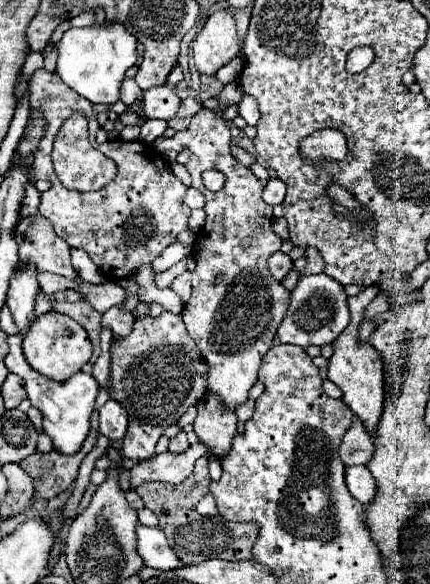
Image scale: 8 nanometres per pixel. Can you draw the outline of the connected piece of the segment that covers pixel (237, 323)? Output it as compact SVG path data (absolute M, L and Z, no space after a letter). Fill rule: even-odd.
M203 109L197 113L197 117L191 121L187 131L175 133L173 137L159 137L153 141L153 147L163 153L163 149L189 149L191 157L187 161L187 171L193 177L193 187L199 189L207 197L205 213L207 221L205 227L197 233L195 237L195 247L193 247L193 257L195 257L195 271L192 272L192 295L183 307L181 315L187 325L189 335L195 339L199 351L203 353L203 359L209 365L209 391L221 397L221 401L229 407L235 409L239 403L247 399L249 389L257 381L257 371L261 365L263 355L271 349L273 337L277 333L277 327L281 325L287 307L289 307L289 293L287 289L271 277L267 259L281 249L281 237L273 231L273 207L267 205L261 199L261 193L267 185L267 181L257 179L251 169L241 165L229 151L231 135L229 135L231 123L225 121L219 113L213 113L209 109ZM215 169L225 175L225 185L221 191L209 191L203 185L203 171Z

